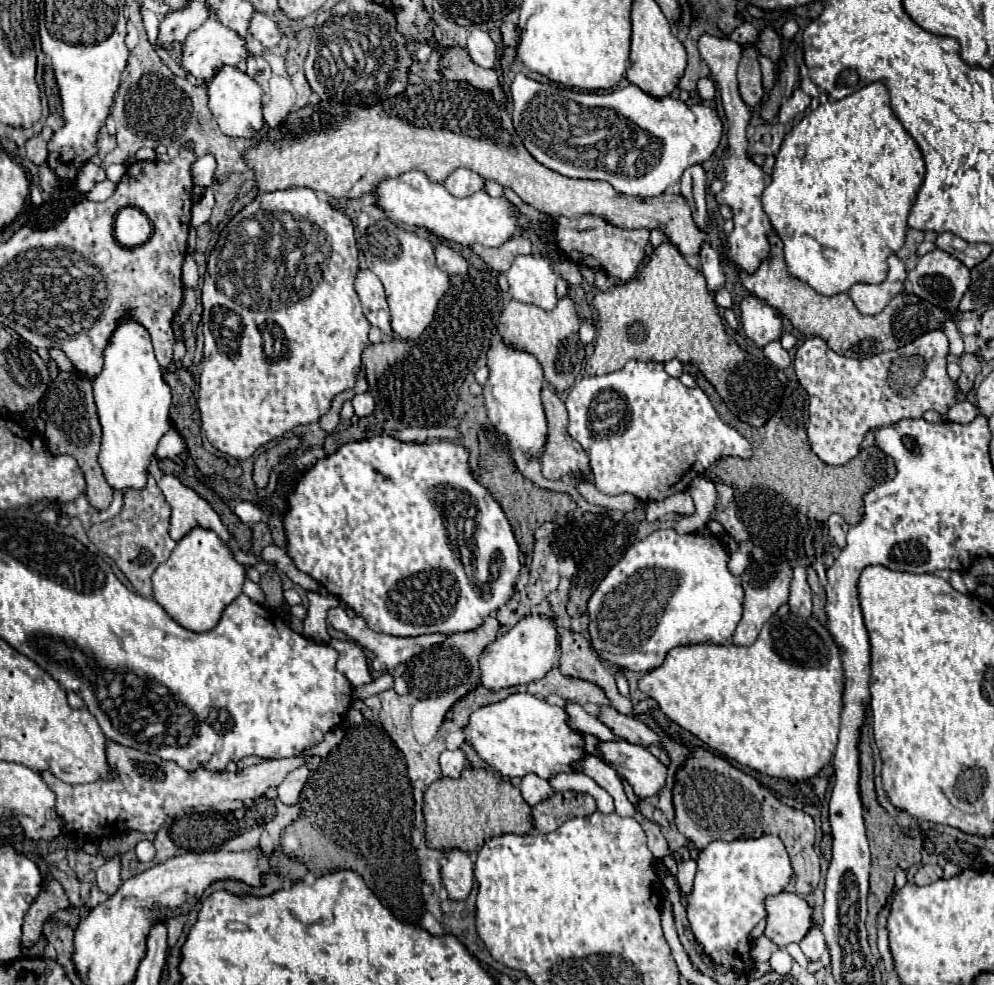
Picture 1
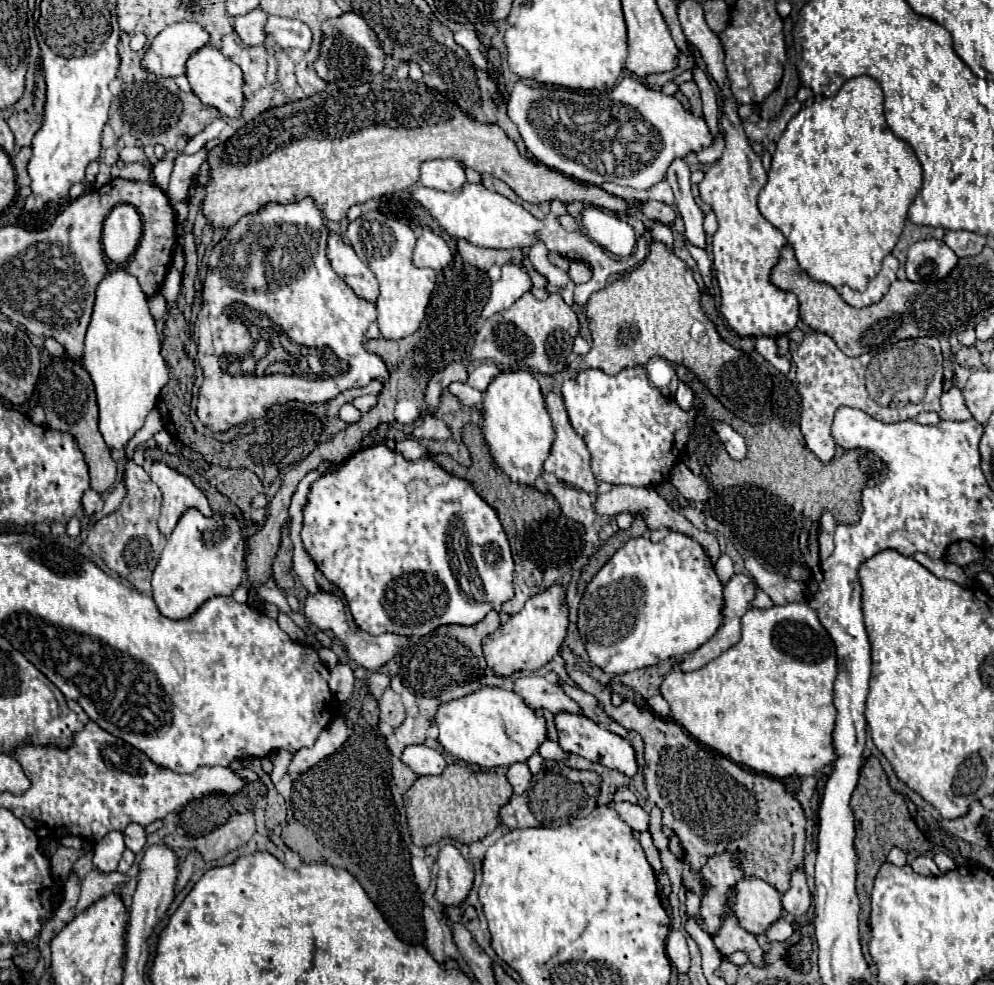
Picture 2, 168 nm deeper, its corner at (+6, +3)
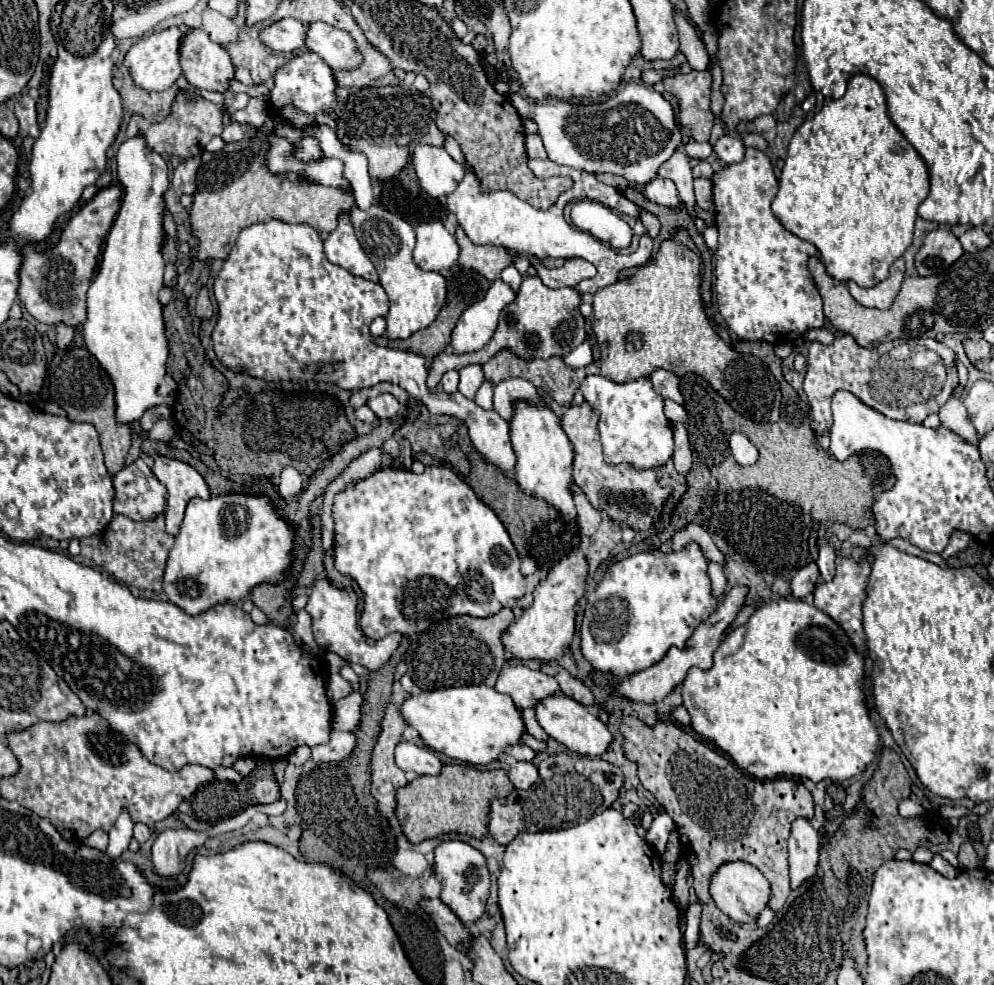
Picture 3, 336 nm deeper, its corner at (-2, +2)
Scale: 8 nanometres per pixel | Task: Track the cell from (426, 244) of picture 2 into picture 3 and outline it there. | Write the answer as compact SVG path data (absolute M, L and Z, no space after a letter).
M440 221L416 227L414 261L424 271L444 271L458 261L458 243Z

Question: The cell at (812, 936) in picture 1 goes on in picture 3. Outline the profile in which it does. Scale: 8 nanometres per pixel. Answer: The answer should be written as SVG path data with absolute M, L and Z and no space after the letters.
M804 817L794 819L790 839L788 839L792 889L800 887L808 877L812 877L816 873L818 849L820 849L818 831L810 825L808 819L804 819Z

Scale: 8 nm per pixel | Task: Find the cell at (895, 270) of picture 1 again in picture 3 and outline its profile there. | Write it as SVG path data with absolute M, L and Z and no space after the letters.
M898 259L894 261L894 265L890 267L890 277L876 283L874 287L870 289L864 289L864 287L858 287L854 281L848 281L848 289L850 289L850 295L864 307L876 307L876 309L888 309L898 291L900 291L900 285L904 281L904 259Z

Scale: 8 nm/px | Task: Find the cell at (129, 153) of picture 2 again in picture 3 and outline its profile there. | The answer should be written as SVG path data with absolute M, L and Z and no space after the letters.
M180 91L178 97L174 99L172 103L172 109L170 109L170 115L162 121L162 123L154 123L150 125L146 131L144 131L144 137L146 137L146 143L148 147L152 147L156 153L164 155L168 153L168 157L180 157L180 159L190 159L190 157L196 157L200 155L206 145L210 143L212 137L220 135L224 129L222 125L222 111L206 101L202 95L196 93L196 97L192 99L188 91Z

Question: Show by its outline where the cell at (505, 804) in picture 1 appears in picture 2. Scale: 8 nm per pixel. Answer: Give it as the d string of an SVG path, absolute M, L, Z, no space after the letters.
M462 764L446 766L440 776L420 776L404 796L412 842L416 846L430 846L450 836L468 846L484 840L500 826L500 808L508 804L512 794L512 786L504 776L482 778L480 772Z

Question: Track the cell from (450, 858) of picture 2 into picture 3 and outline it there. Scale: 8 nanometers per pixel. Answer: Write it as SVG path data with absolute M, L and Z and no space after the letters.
M456 839L456 841L442 841L434 849L434 877L442 883L440 899L444 905L464 921L464 925L476 923L484 911L486 911L486 901L490 895L490 873L486 867L486 857L474 849L472 845Z

